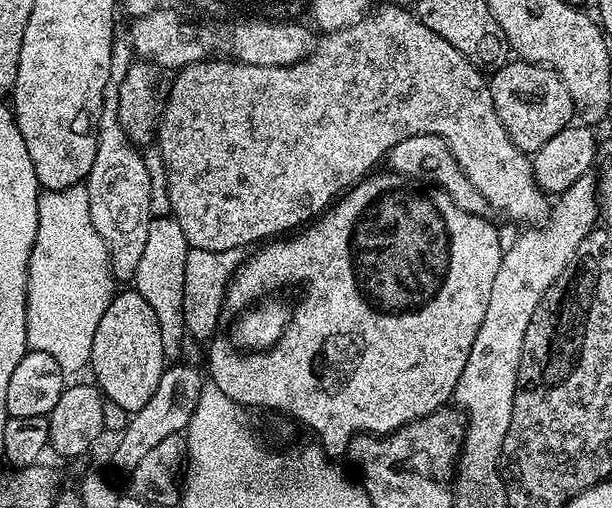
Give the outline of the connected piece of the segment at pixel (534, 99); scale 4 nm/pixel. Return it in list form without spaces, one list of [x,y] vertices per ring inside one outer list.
[[[513,59],[501,68],[492,70],[488,82],[495,111],[507,135],[513,140],[515,147],[527,154],[532,155],[539,151],[539,147],[543,147],[547,139],[559,135],[559,131],[563,131],[563,127],[567,127],[574,120],[573,100],[563,79],[559,79],[554,69]]]

